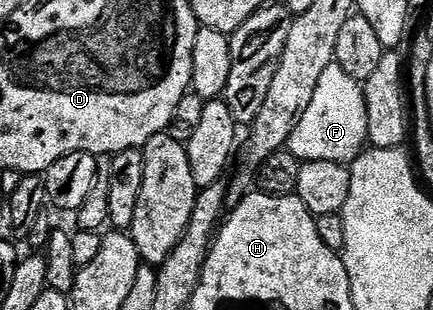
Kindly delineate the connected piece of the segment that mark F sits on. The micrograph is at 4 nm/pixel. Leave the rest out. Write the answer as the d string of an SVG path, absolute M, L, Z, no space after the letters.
M333 62L318 79L314 96L311 97L303 116L296 122L286 148L301 163L326 162L349 165L365 149L367 139L363 87L359 81L348 76L336 62Z

